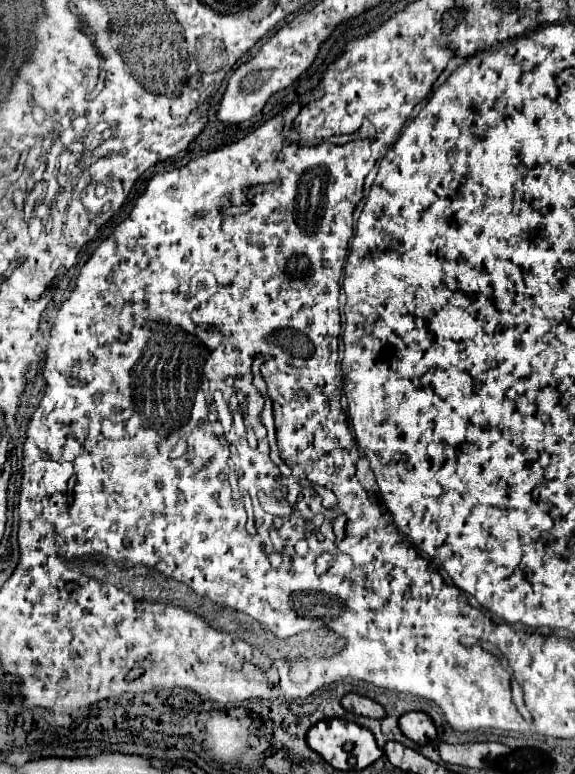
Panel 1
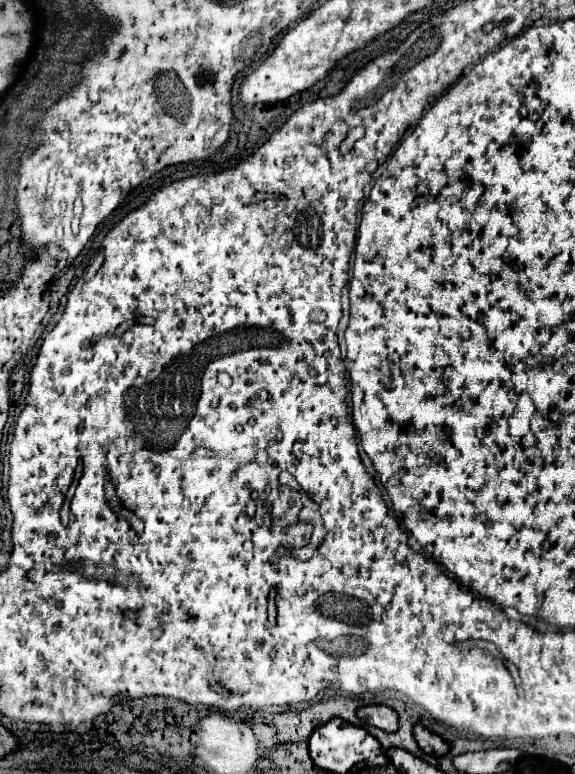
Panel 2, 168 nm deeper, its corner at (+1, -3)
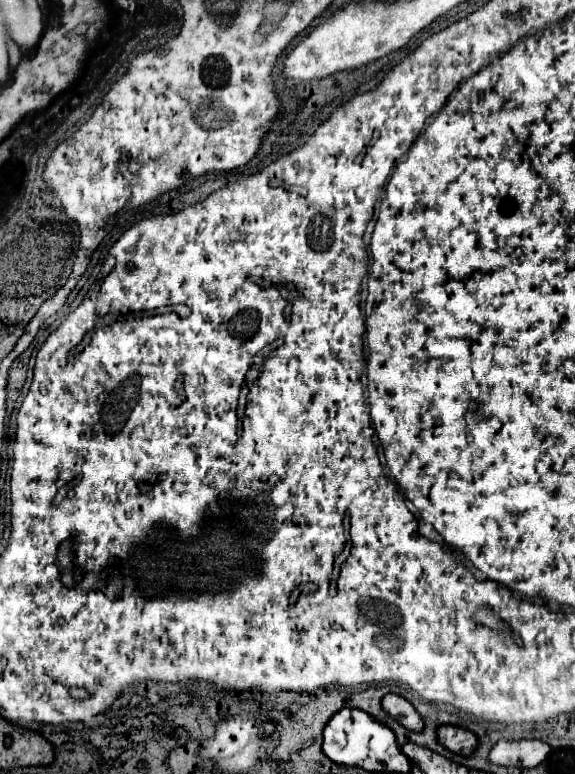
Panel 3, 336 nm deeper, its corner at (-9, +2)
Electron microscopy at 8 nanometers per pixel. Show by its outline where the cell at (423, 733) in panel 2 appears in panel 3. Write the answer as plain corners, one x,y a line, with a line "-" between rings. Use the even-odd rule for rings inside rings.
438,726
438,742
448,748
452,754
468,756
474,752
478,740
470,730
458,728
458,726

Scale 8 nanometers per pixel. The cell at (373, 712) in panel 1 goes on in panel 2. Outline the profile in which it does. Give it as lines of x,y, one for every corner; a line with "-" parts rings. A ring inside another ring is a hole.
368,705
358,711
358,717
382,731
398,731
398,713
386,705

